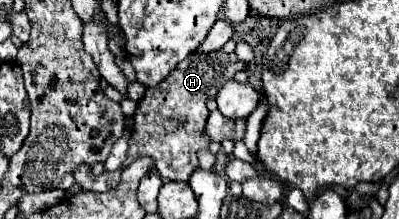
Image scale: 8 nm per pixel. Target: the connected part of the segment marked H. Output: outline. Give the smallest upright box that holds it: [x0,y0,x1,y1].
[124,53,248,183]

